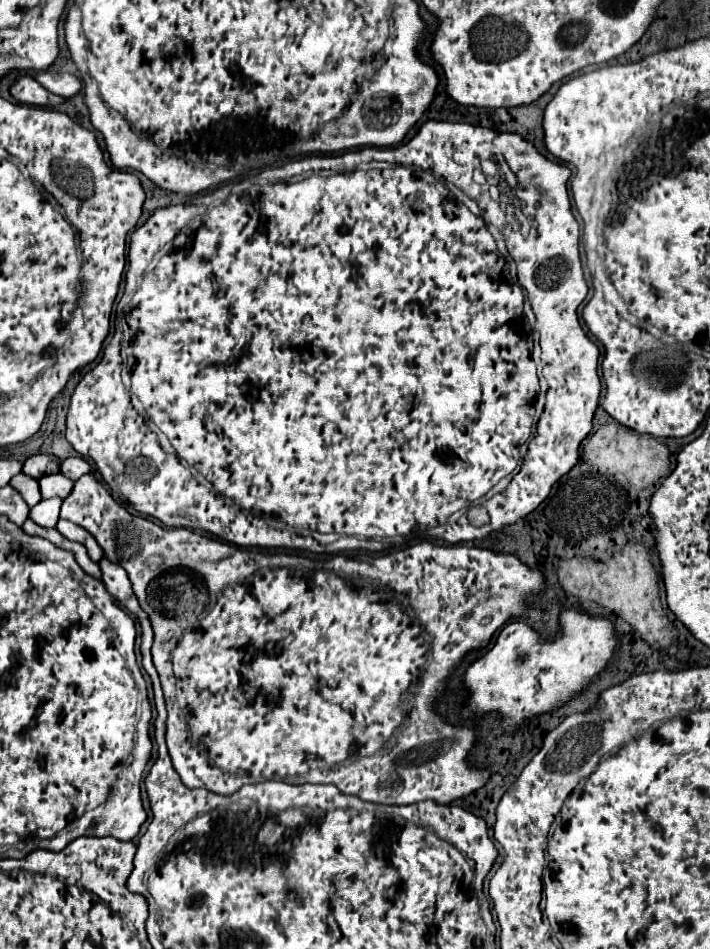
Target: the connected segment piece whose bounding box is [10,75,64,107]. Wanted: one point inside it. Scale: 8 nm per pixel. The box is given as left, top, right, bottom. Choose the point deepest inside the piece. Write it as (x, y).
(25, 89)

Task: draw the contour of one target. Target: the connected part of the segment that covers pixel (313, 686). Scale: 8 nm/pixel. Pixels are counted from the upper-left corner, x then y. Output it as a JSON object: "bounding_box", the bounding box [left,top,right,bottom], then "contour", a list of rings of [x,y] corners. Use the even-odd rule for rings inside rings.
{"bounding_box":[60,475,544,805],"contour":[[[84,475],[74,481],[72,493],[64,499],[60,507],[60,519],[68,519],[88,533],[94,535],[98,545],[104,549],[106,557],[118,565],[122,565],[132,581],[132,589],[140,601],[140,607],[148,613],[152,627],[154,627],[154,645],[151,654],[154,666],[159,674],[164,697],[166,697],[167,720],[166,743],[168,753],[172,757],[172,765],[182,777],[182,783],[190,789],[202,787],[220,795],[232,795],[246,783],[262,783],[270,779],[278,779],[291,784],[327,784],[334,783],[342,793],[356,795],[370,803],[384,803],[384,805],[412,805],[420,801],[436,801],[436,803],[450,803],[458,797],[464,797],[478,787],[482,787],[490,771],[476,771],[468,767],[466,753],[474,745],[474,731],[470,727],[452,727],[444,723],[438,715],[434,715],[434,699],[444,695],[446,691],[446,675],[452,671],[458,661],[470,651],[484,647],[492,633],[512,615],[528,615],[532,621],[540,621],[542,613],[528,605],[528,595],[538,593],[544,587],[544,577],[536,569],[528,569],[520,563],[514,555],[494,553],[488,549],[478,547],[442,547],[432,543],[418,543],[402,551],[394,551],[390,555],[372,557],[372,555],[358,555],[350,557],[334,557],[326,561],[312,561],[306,557],[294,557],[286,553],[258,553],[238,549],[236,545],[226,545],[214,541],[202,533],[188,531],[188,529],[166,529],[148,521],[146,517],[130,515],[124,507],[120,507],[112,495],[92,477]],[[220,597],[228,597],[224,603],[224,617],[208,617],[216,607]],[[484,619],[490,623],[482,625]],[[410,685],[413,686],[413,695],[408,695]]]}

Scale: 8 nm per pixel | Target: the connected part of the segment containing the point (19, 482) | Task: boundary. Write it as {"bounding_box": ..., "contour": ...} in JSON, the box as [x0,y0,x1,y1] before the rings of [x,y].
{"bounding_box":[10,473,42,507],"contour":[[[18,473],[16,477],[12,477],[10,487],[14,487],[14,489],[24,497],[24,501],[26,501],[30,507],[36,505],[36,503],[42,499],[42,497],[40,497],[40,489],[38,489],[38,481],[32,479],[32,477],[28,477],[28,475],[24,475],[24,473]]]}

